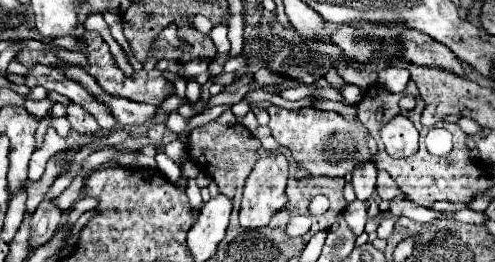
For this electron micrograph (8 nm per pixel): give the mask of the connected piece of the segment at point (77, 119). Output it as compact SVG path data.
M71 103L67 107L67 119L71 121L71 127L79 133L79 135L95 135L101 127L97 125L95 117L91 113L87 113L83 107Z

